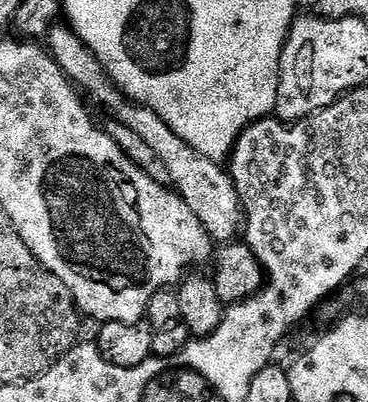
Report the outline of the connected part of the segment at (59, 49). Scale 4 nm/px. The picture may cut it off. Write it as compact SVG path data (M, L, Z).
M71 25L53 26L46 39L46 49L73 86L83 91L89 99L92 97L98 105L105 106L115 121L138 132L138 136L146 140L147 146L154 148L154 152L166 163L166 169L170 171L171 189L190 207L190 212L194 212L194 216L202 220L202 228L206 228L213 243L231 244L237 241L246 219L240 197L232 183L231 173L221 163L211 162L209 158L190 148L190 144L186 144L182 136L175 134L170 124L162 120L162 116L125 98L124 91L112 81L98 56L94 56L94 52L79 38Z

